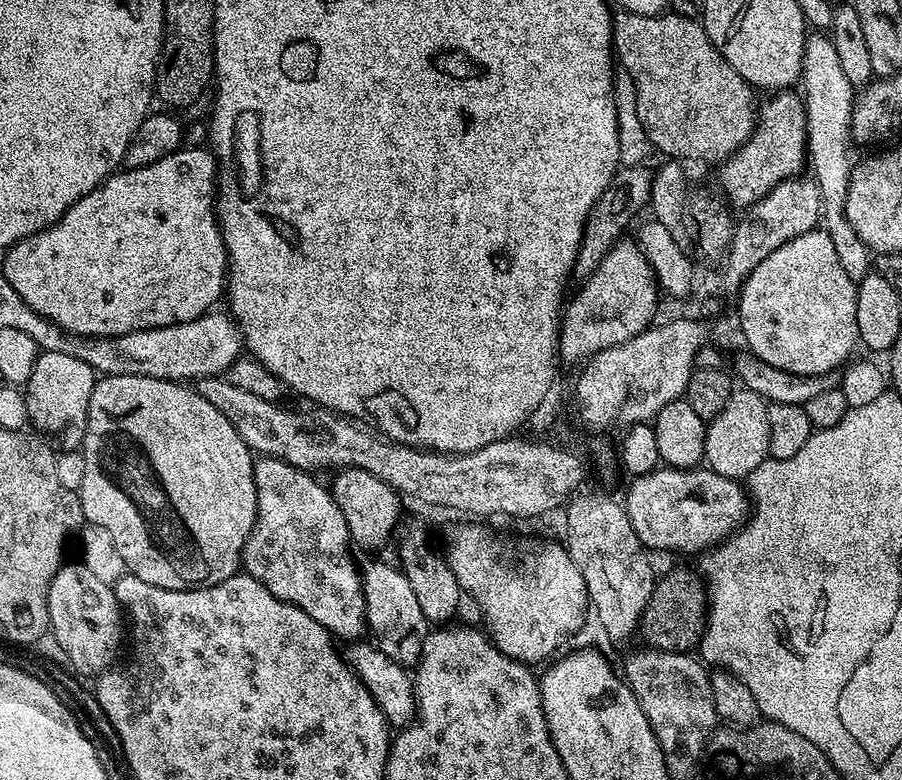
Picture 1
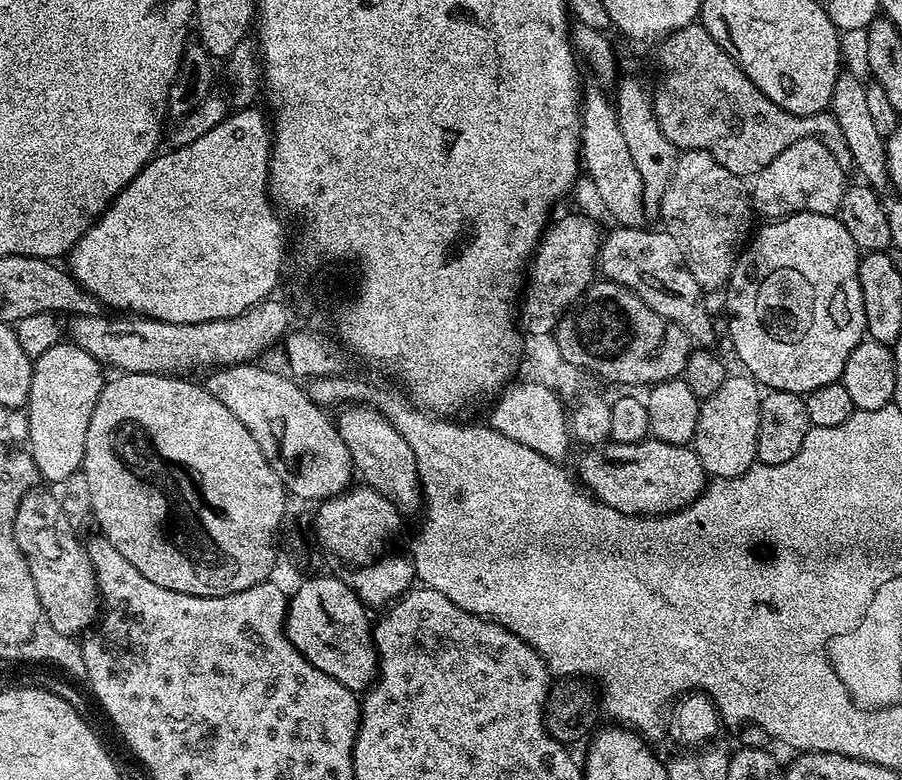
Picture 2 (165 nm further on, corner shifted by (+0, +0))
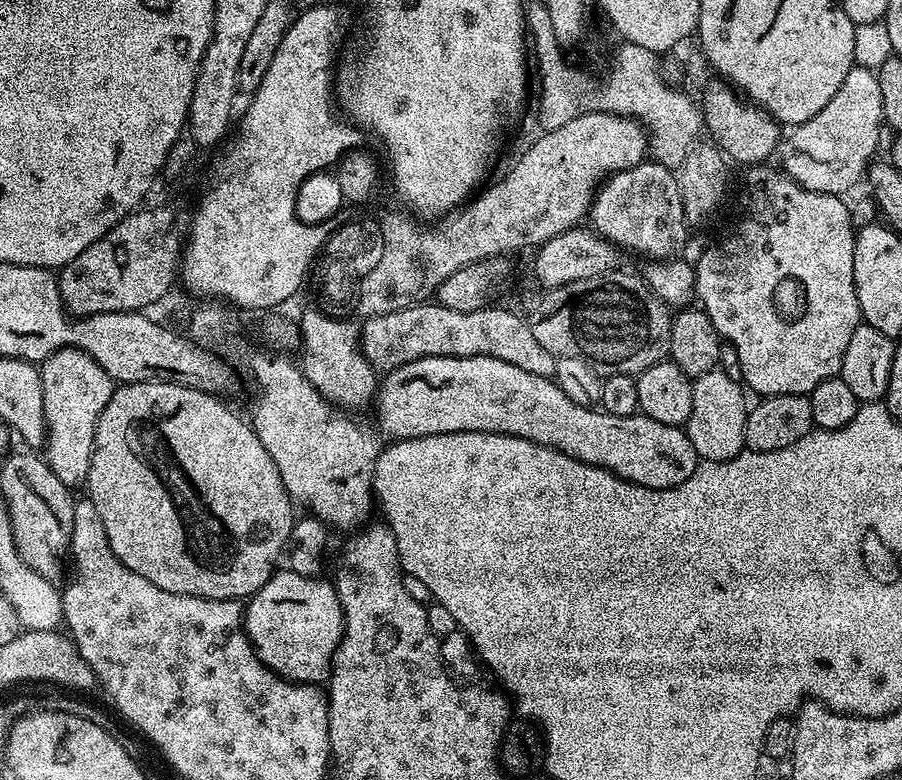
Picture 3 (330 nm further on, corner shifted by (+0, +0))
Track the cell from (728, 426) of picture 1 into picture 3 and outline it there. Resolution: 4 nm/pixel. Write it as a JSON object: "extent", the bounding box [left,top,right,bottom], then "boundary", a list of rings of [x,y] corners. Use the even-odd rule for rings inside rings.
{"extent":[686,370,750,460],"boundary":[[[717,370],[692,380],[694,406],[690,406],[686,431],[700,460],[729,460],[745,451],[744,431],[750,404],[749,401],[744,401],[745,389],[741,381],[733,376],[727,376],[723,370]]]}

